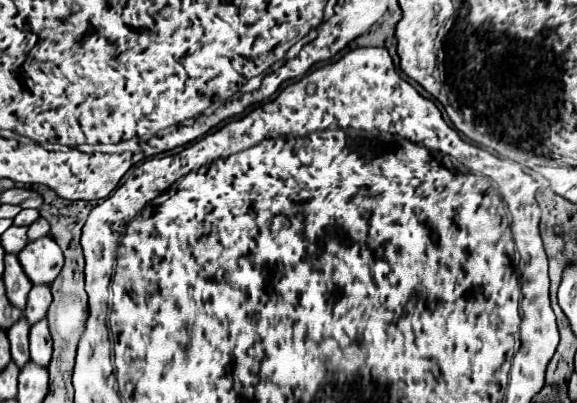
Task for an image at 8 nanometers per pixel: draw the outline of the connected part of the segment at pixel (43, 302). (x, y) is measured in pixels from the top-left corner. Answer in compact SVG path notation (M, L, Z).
M45 284L33 286L29 292L29 300L27 306L23 310L29 326L33 326L37 320L43 320L47 316L47 308L51 304L51 290Z

